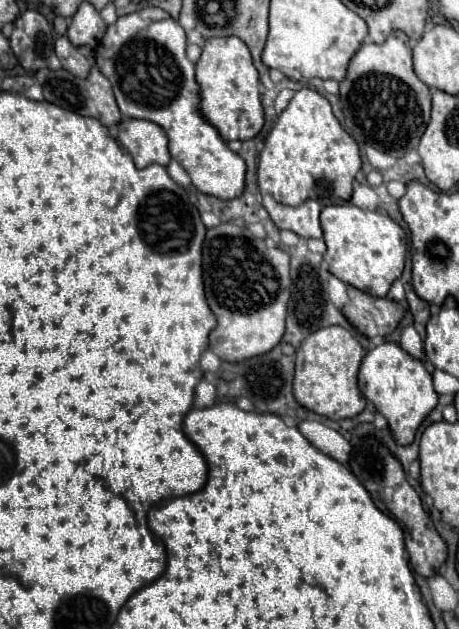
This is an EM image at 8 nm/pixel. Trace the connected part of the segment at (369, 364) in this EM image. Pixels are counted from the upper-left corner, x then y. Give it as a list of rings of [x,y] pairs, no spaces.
[[[393,342],[379,344],[363,358],[359,370],[359,388],[363,396],[373,402],[375,410],[385,416],[395,442],[401,446],[407,446],[415,440],[421,422],[437,406],[437,392],[433,388],[431,374],[419,360],[411,358],[399,344]]]

